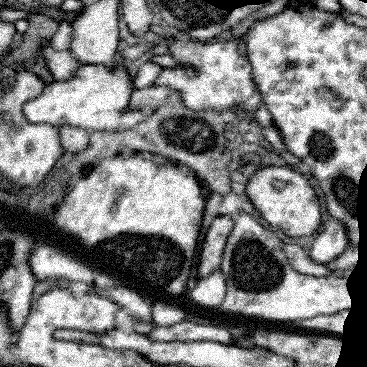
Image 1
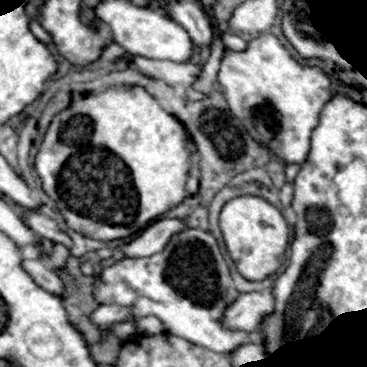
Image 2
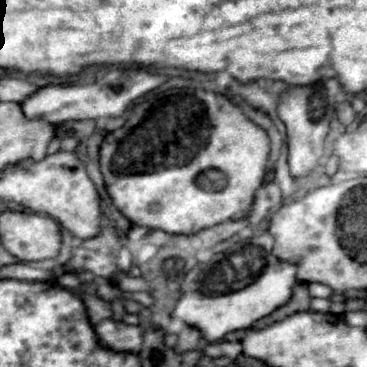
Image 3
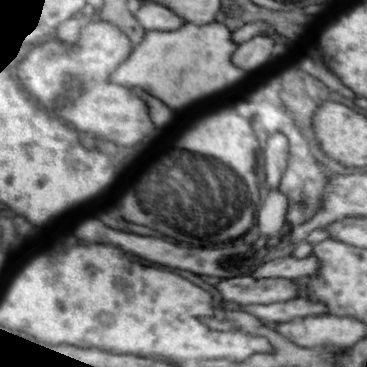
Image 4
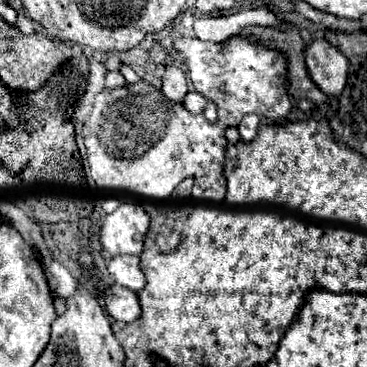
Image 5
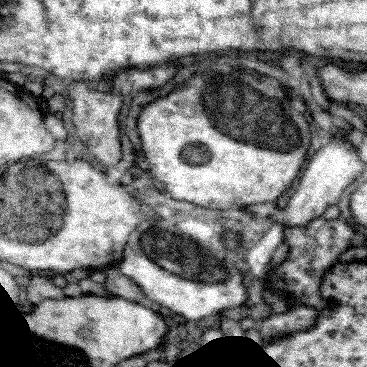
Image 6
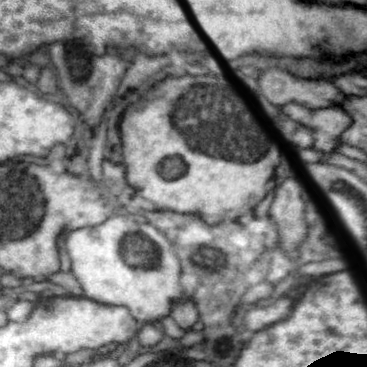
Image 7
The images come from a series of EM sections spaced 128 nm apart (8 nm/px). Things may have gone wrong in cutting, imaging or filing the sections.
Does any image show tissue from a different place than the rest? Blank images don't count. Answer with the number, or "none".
5

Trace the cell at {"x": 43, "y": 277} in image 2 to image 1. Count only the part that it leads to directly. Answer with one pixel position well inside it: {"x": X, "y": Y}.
{"x": 181, "y": 330}

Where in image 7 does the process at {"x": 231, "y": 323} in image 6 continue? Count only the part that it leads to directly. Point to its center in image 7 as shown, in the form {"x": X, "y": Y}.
{"x": 182, "y": 311}

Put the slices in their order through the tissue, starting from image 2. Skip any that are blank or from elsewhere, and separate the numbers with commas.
2, 1, 4, 7, 3, 6

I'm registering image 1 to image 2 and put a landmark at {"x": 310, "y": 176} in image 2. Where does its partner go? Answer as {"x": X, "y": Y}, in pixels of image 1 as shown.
{"x": 281, "y": 117}

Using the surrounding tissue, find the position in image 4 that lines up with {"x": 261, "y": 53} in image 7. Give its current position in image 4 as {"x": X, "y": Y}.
{"x": 245, "y": 302}

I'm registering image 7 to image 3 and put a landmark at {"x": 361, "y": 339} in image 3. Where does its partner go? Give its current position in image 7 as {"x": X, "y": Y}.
{"x": 14, "y": 323}

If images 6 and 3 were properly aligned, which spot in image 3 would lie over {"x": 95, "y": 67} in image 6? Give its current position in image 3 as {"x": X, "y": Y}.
{"x": 303, "y": 91}

